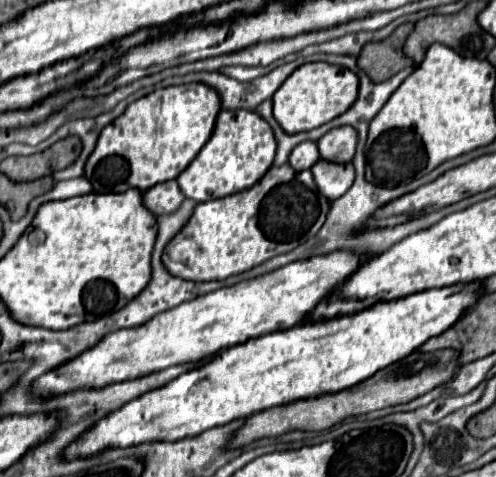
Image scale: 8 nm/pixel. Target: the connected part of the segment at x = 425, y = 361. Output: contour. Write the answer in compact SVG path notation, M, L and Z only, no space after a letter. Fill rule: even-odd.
M449 348L437 350L437 352L415 352L415 354L407 356L405 360L379 370L375 376L371 376L369 380L365 380L361 384L355 384L353 388L333 392L329 396L315 396L309 400L297 400L297 402L285 404L281 408L269 408L269 412L255 414L237 432L237 438L233 438L231 444L245 446L253 440L267 438L267 436L281 436L281 434L291 432L291 430L327 430L327 428L339 424L341 420L345 420L349 416L359 416L359 414L387 408L387 406L409 402L409 400L423 396L423 394L431 392L433 388L443 386L449 380L453 380L459 366L461 364L457 364L457 352L453 352Z

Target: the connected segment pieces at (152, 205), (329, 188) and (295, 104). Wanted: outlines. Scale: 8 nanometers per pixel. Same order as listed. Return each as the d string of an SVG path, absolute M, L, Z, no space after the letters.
M169 180L165 184L157 184L157 186L149 188L149 190L145 190L143 198L145 198L145 206L155 216L163 216L163 214L175 212L183 204L185 194L179 190L175 180Z
M319 160L313 168L313 178L323 196L329 200L337 200L343 196L355 180L355 168L351 162L339 164L339 162L329 162L329 160Z
M327 62L303 64L273 94L273 116L287 134L309 132L341 116L357 100L357 92L359 80L355 72Z

